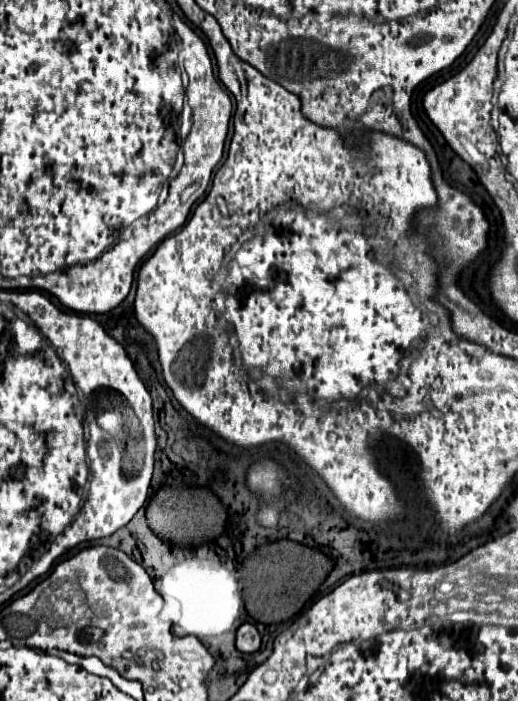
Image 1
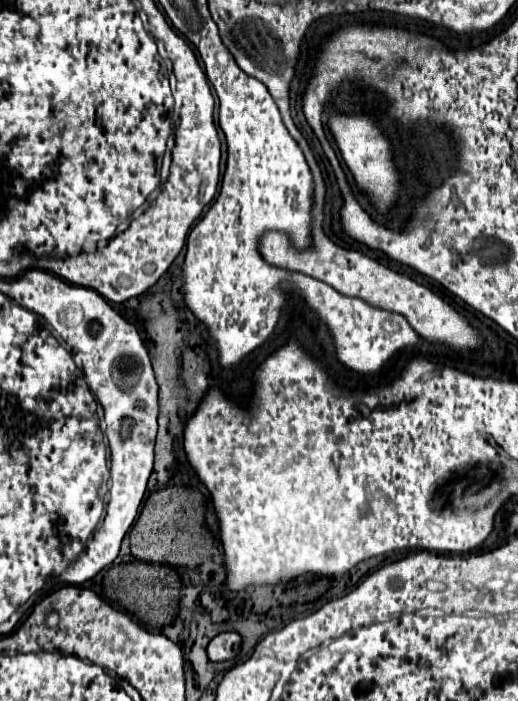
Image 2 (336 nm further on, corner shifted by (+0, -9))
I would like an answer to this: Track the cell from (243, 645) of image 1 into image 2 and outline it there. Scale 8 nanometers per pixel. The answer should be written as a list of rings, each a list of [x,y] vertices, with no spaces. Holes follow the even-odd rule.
[[[223,632],[215,636],[207,646],[207,658],[211,662],[221,662],[237,656],[241,648],[241,636],[237,632]]]

